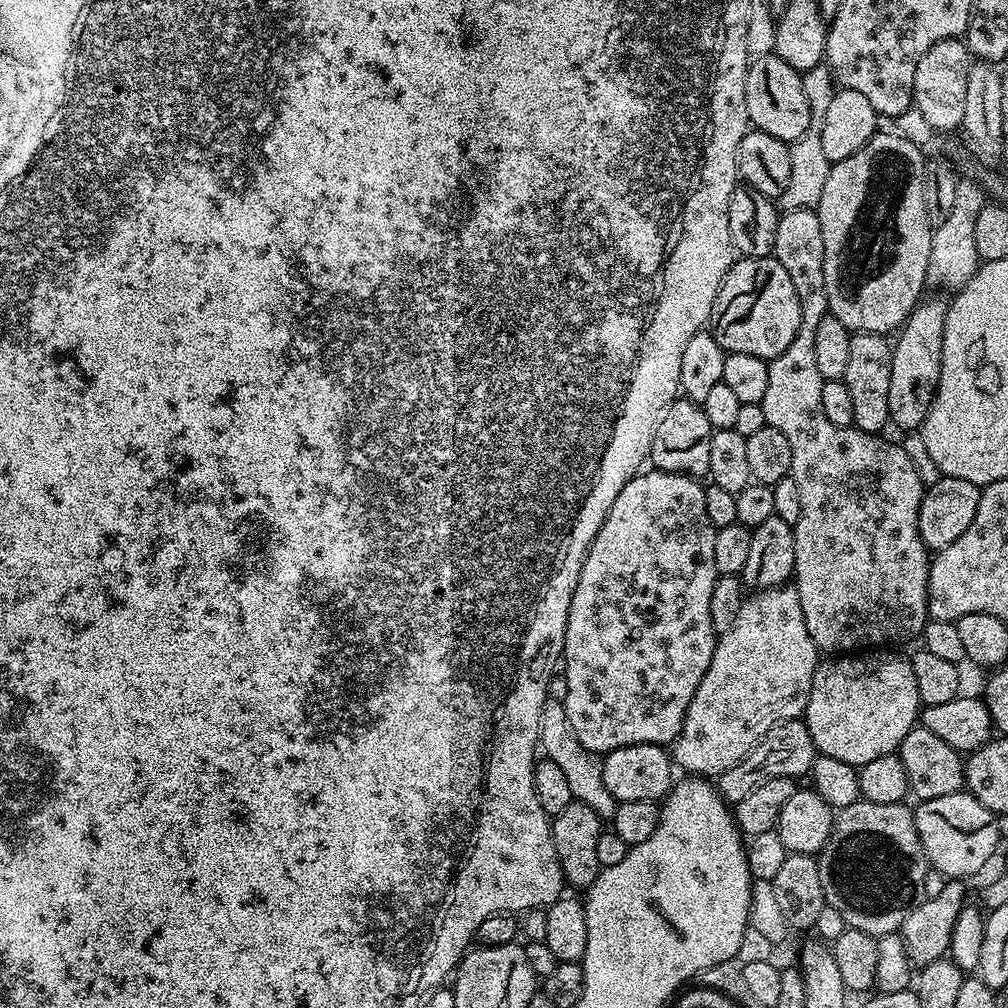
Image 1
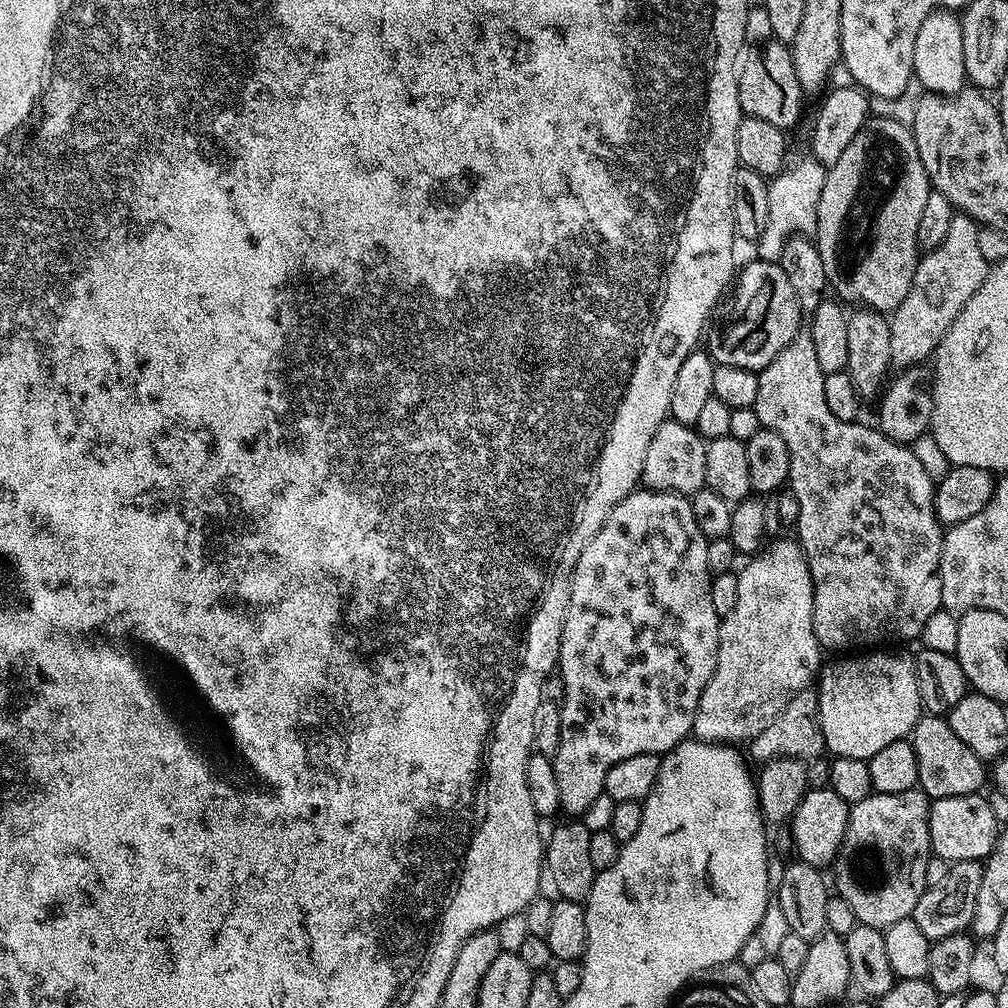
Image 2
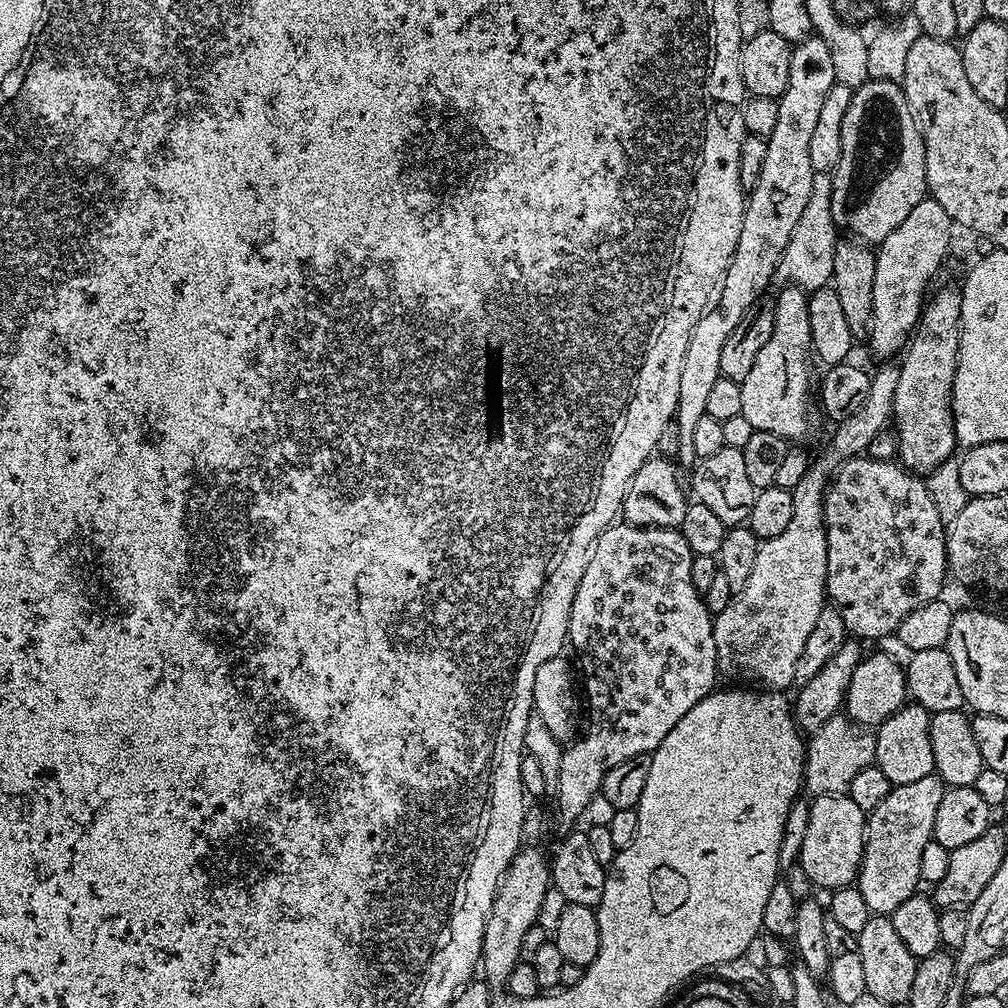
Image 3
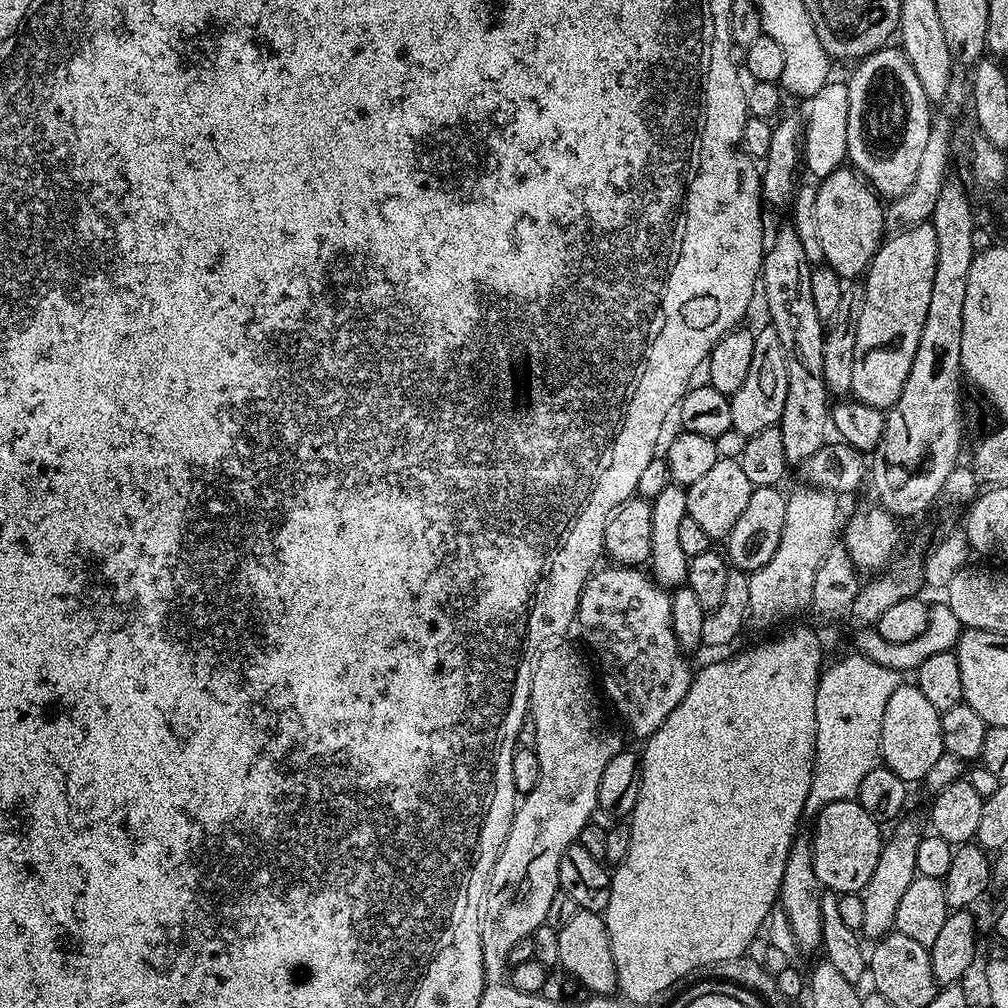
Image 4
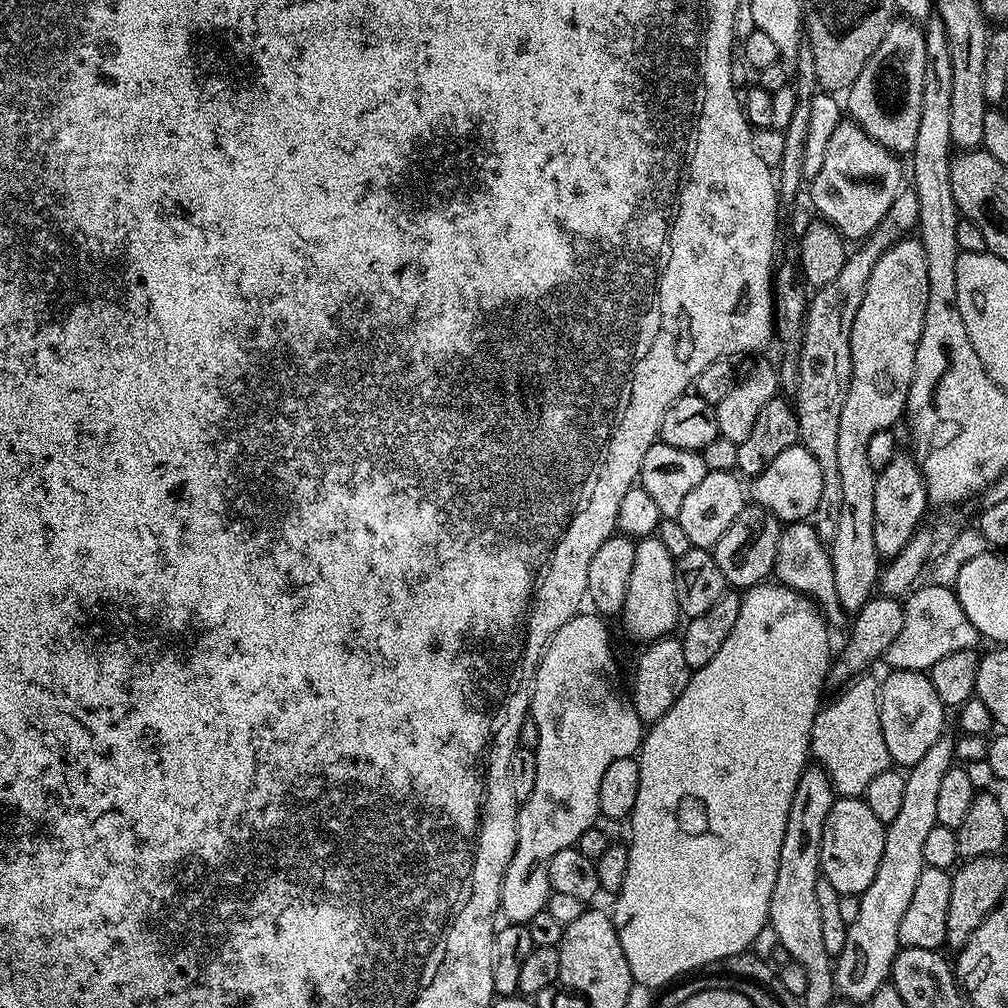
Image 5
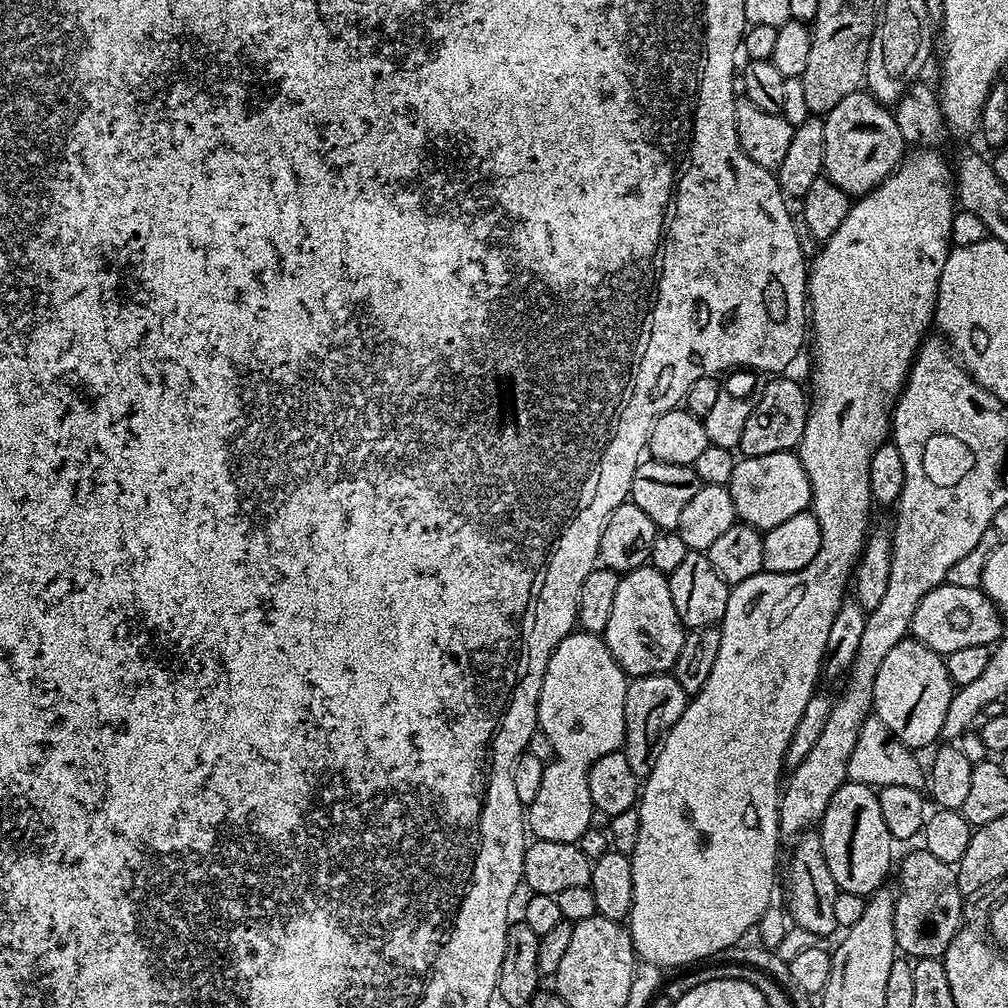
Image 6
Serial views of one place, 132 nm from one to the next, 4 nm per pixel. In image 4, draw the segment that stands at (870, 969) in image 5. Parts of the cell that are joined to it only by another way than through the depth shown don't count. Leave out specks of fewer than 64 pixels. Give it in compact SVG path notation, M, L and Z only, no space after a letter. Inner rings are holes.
M904 818L895 825L892 837L883 841L878 866L874 866L874 874L868 885L864 887L864 915L862 932L865 937L879 938L893 931L898 914L898 901L906 894L906 886L910 886L912 877L917 875L915 854L918 851L922 831L914 821Z

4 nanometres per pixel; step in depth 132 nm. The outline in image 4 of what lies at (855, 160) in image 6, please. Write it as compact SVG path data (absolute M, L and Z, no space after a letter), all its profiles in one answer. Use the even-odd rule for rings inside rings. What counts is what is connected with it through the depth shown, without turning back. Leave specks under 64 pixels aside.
M841 166L830 175L823 177L816 184L816 197L814 198L814 222L818 226L818 242L823 263L833 268L840 275L841 280L851 282L852 279L863 277L867 273L874 254L879 250L882 243L880 231L886 228L885 205L881 197L871 184L851 166Z

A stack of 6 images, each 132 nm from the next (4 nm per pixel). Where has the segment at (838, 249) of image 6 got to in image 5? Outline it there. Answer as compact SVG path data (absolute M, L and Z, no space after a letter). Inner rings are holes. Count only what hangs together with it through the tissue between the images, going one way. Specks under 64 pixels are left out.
M765 582L747 589L740 601L738 622L734 622L734 630L726 634L726 642L722 642L718 654L714 654L706 666L693 671L678 702L674 702L674 706L670 706L670 710L666 710L666 714L662 714L662 718L647 729L648 737L638 753L640 785L638 802L634 802L630 817L632 840L630 839L628 849L626 882L615 893L616 909L611 909L610 912L618 942L622 942L622 954L626 954L626 962L630 962L630 974L635 983L659 990L663 984L678 979L683 972L692 972L707 964L715 965L730 954L751 949L758 930L762 930L762 926L768 923L770 894L778 874L778 858L782 850L782 838L786 834L786 818L790 818L790 802L794 802L798 778L802 778L804 769L810 764L812 727L816 713L822 707L820 691L824 688L824 679L827 681L830 676L834 648L832 652L828 632L830 633L830 625L811 596L803 596L801 592L786 588L779 582Z

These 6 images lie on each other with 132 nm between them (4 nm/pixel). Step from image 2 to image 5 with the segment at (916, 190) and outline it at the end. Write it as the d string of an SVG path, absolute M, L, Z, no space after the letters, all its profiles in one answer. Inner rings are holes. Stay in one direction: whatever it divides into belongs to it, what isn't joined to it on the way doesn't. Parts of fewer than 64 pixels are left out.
M907 18L893 19L886 30L878 50L866 62L862 74L846 93L846 112L855 120L858 127L866 130L874 142L878 142L886 150L897 154L911 153L914 138L918 138L918 122L922 119L922 78L926 78L926 42L924 31L917 21Z

